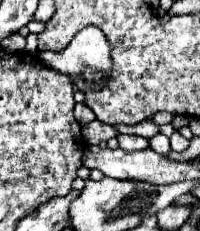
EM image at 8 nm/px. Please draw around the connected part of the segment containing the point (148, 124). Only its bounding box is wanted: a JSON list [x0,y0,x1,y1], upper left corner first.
[116,119,158,137]

